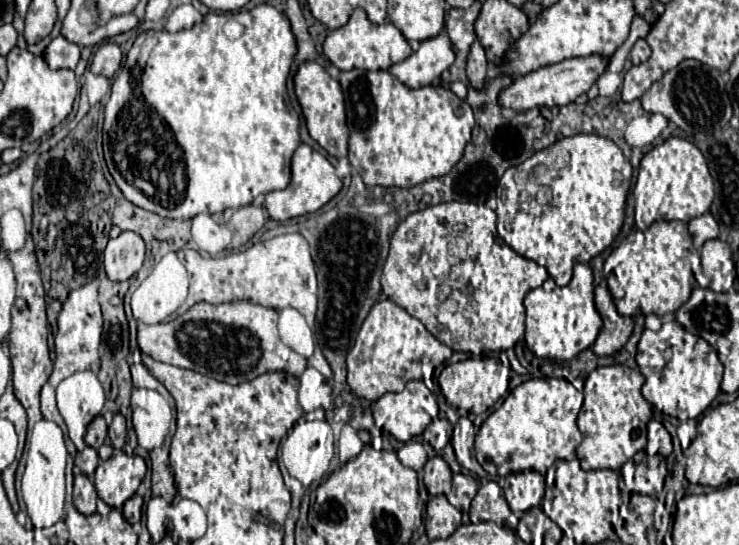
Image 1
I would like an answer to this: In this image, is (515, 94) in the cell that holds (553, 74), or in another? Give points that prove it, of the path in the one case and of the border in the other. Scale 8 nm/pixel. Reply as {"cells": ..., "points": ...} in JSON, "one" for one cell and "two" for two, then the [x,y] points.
{"cells":"one","points":[[532,82]]}

